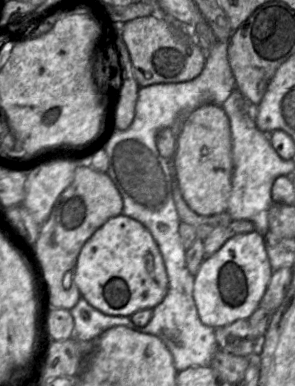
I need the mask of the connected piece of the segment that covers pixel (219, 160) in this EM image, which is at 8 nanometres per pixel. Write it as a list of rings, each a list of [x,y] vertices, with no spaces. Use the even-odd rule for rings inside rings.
[[[205,104],[188,115],[176,141],[172,166],[176,184],[193,212],[212,216],[227,210],[234,166],[230,121],[221,106]]]

